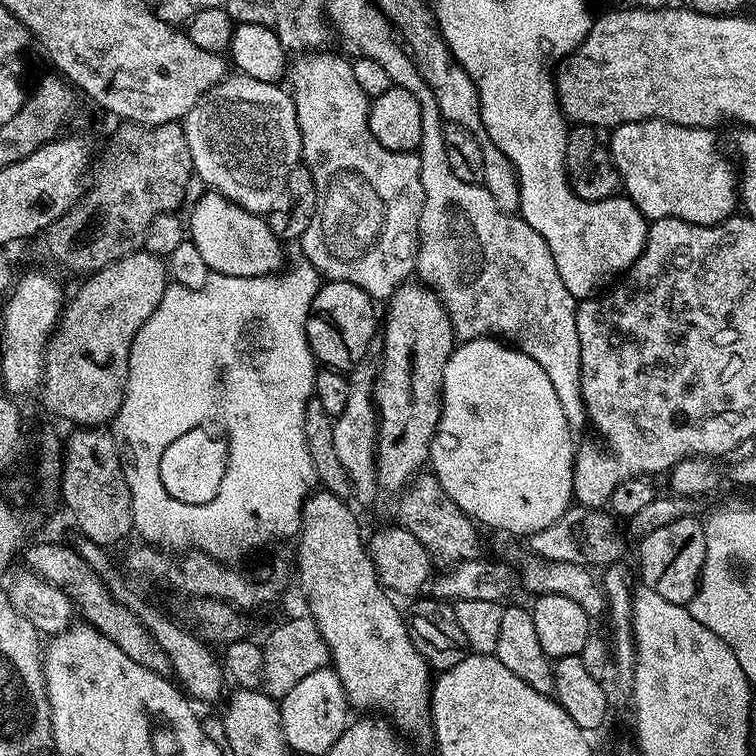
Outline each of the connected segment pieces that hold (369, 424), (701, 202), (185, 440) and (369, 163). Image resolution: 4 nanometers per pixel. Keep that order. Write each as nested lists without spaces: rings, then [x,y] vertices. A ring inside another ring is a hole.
[[[361,362],[351,369],[348,385],[350,398],[346,401],[346,410],[335,417],[332,429],[334,430],[334,451],[342,462],[346,474],[350,474],[352,496],[368,504],[378,493],[376,483],[376,401],[374,399],[374,381],[377,369]]]
[[[639,120],[619,124],[611,129],[612,141],[606,144],[620,175],[623,191],[638,206],[645,220],[678,218],[691,224],[721,224],[738,208],[738,176],[733,165],[720,153],[712,128],[691,128],[681,124],[667,124],[664,120]]]
[[[201,426],[176,438],[163,451],[162,462],[159,463],[163,488],[174,500],[186,505],[204,505],[215,500],[228,464],[227,443],[221,437],[212,437],[205,430]]]
[[[312,50],[307,54],[297,55],[300,57],[297,60],[293,59],[290,64],[290,80],[292,76],[290,95],[296,107],[296,117],[300,127],[300,155],[303,167],[310,170],[316,187],[316,209],[310,218],[310,226],[306,226],[306,230],[300,235],[298,247],[304,251],[306,258],[304,260],[313,266],[321,277],[328,280],[345,280],[362,290],[366,290],[366,294],[371,296],[373,301],[384,302],[396,293],[402,282],[407,281],[413,275],[416,266],[416,248],[420,244],[420,215],[424,201],[422,178],[420,177],[420,158],[419,155],[410,152],[391,152],[376,141],[374,134],[370,134],[370,126],[368,125],[370,97],[354,80],[354,70],[351,63],[343,55],[340,55],[341,57],[330,56],[326,53],[327,51],[324,50]]]

